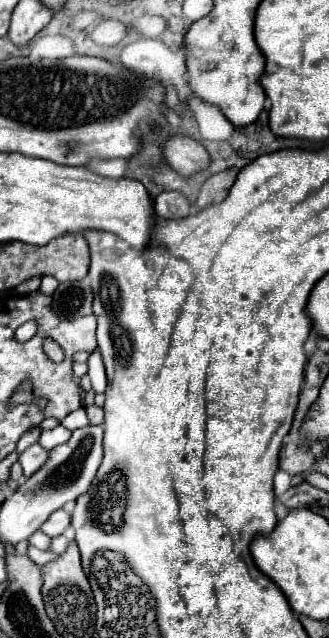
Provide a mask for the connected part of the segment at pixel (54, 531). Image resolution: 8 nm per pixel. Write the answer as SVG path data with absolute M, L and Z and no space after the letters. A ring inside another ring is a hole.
M56 510L54 514L50 514L50 518L42 524L42 532L44 534L48 534L50 538L54 538L54 536L60 536L66 528L70 526L70 514L66 512L66 510Z

